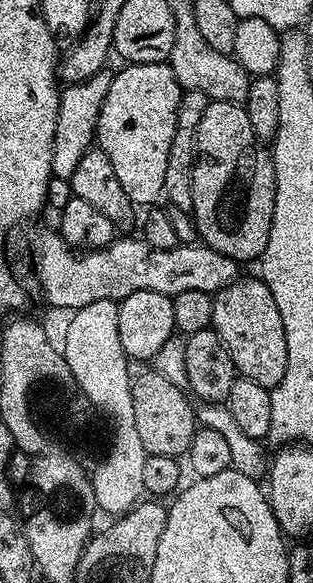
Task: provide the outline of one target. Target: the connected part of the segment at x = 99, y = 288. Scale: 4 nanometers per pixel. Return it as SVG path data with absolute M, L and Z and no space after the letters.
M58 230L43 231L31 243L31 263L35 266L35 279L39 282L39 291L43 299L51 307L60 307L66 313L74 313L78 307L90 305L93 301L106 299L120 300L129 297L129 293L152 291L174 296L185 293L189 289L197 289L214 293L222 287L228 287L231 282L240 278L240 264L236 260L217 253L206 245L180 245L169 249L153 249L142 237L123 239L116 237L107 247L97 247L77 253L76 248L69 246Z

